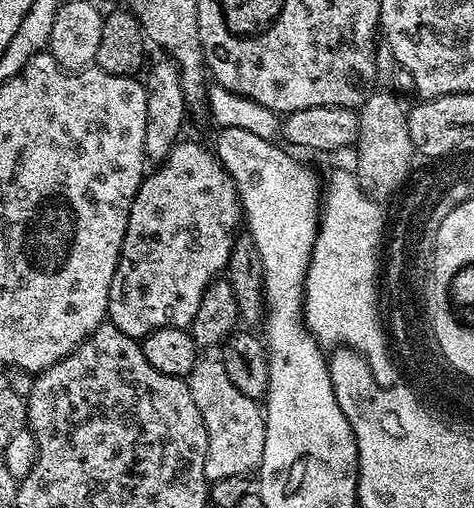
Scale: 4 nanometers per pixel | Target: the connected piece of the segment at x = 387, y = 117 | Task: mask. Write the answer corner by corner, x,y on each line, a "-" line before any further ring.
393,89
380,90
368,95
364,105
357,107
356,110
358,116
356,177
362,191
375,200
392,197
405,184
406,177
410,174
410,165
413,164
414,158
416,159
412,136
408,132
410,115
407,107
405,105
402,107
403,99

